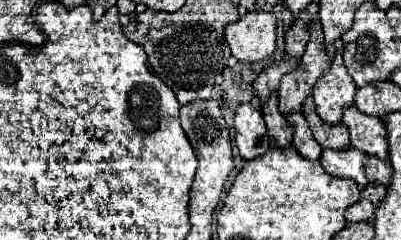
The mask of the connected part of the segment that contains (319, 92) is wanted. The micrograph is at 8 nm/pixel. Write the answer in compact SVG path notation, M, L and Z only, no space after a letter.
M338 40L336 56L332 60L330 70L316 80L312 90L318 116L328 124L340 122L344 108L352 106L354 102L354 92L356 86L342 62L342 40Z

